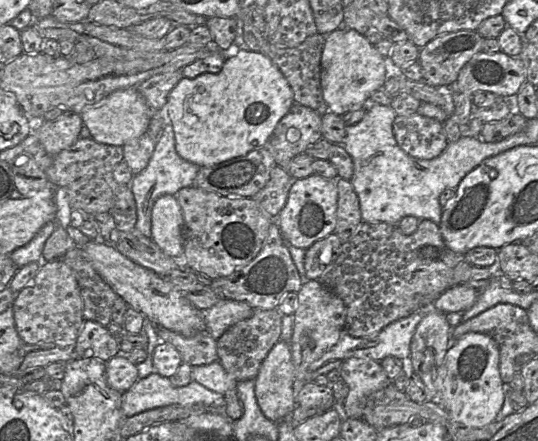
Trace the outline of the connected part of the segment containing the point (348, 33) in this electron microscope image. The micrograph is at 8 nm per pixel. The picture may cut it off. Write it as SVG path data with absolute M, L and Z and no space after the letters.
M339 27L325 38L321 57L321 88L329 112L343 115L363 107L370 95L383 87L386 80L386 58L363 34Z

